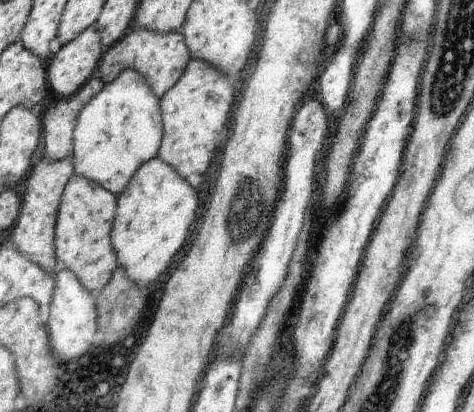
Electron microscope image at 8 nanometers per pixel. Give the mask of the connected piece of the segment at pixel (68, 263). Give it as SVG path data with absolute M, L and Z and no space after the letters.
M73 174L66 185L58 213L55 246L60 269L74 272L78 280L93 294L98 294L113 278L120 266L111 236L117 215L118 196L99 182Z

